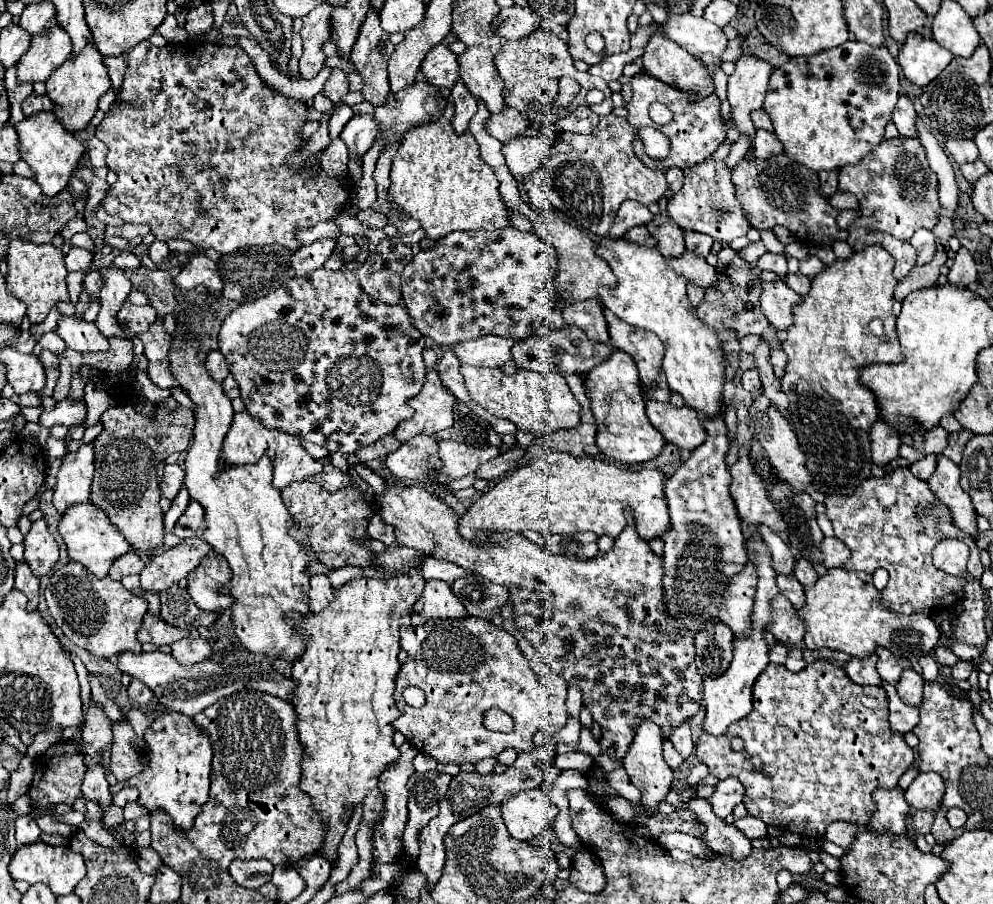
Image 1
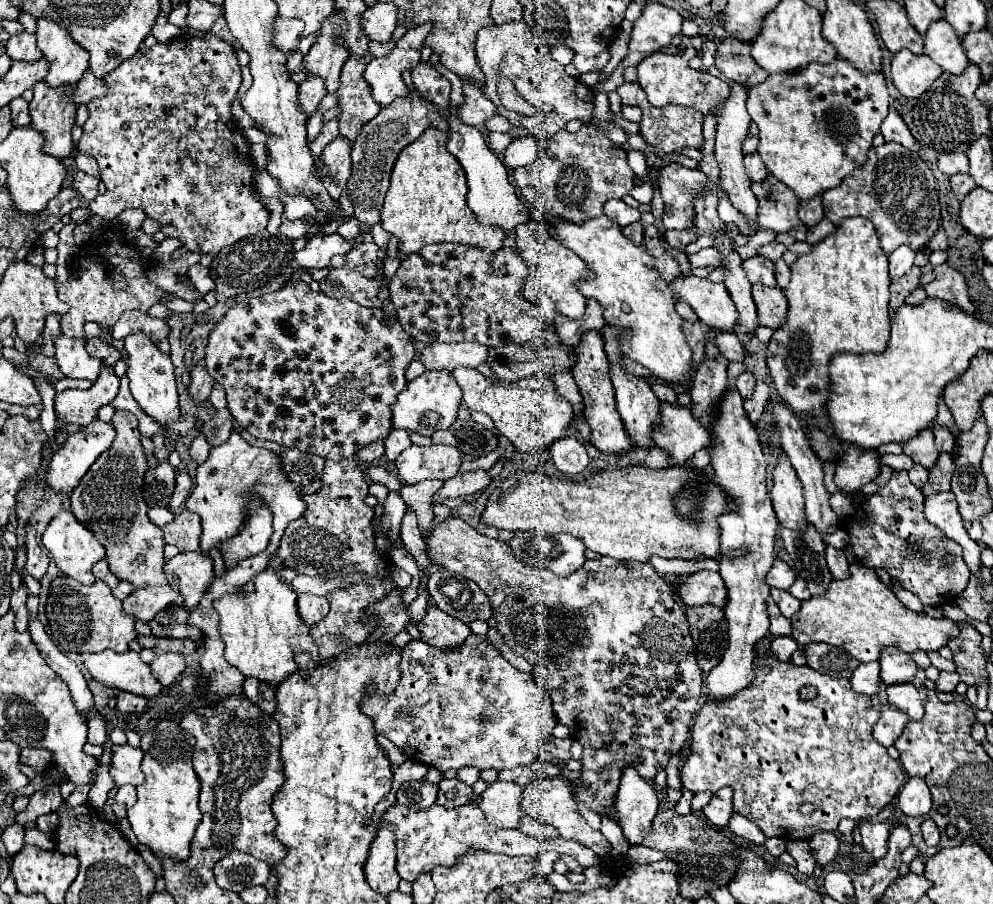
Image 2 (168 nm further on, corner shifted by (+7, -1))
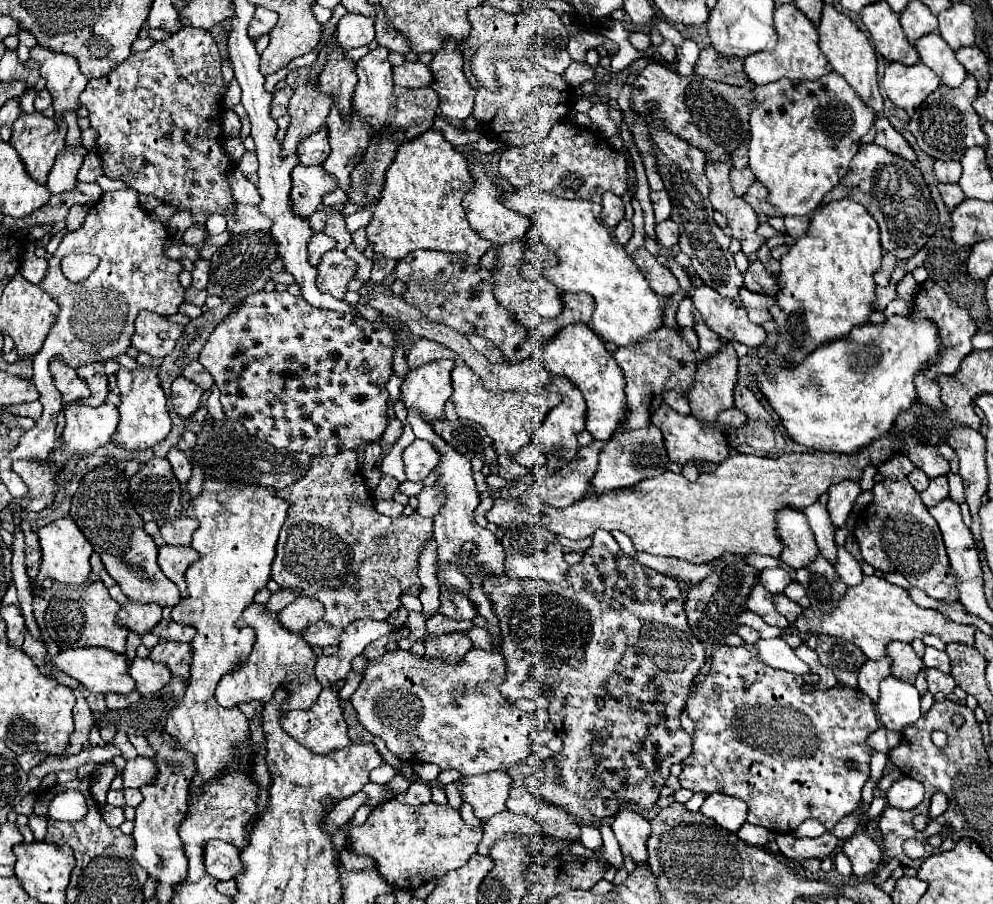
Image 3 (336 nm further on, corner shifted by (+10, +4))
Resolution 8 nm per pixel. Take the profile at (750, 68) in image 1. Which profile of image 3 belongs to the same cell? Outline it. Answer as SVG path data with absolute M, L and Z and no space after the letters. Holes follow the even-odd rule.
M731 158L723 160L709 160L705 166L705 174L711 182L711 204L715 210L719 210L729 220L729 236L737 238L741 242L741 250L745 254L757 252L767 240L759 236L755 230L759 226L755 210L743 200L743 196L737 196L733 192L729 172L731 172Z

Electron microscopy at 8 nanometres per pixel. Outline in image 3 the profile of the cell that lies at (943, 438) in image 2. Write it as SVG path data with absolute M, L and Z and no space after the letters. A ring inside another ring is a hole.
M939 442L939 444L937 444L937 452L939 452L939 456L941 456L941 458L945 458L945 460L949 462L951 472L959 472L959 462L957 462L957 456L953 456L951 448L949 448L945 442Z

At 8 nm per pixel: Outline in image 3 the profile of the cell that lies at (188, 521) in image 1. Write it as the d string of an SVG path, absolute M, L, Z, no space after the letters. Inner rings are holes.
M181 514L177 518L171 518L169 522L165 522L161 526L161 536L167 544L171 546L189 546L191 544L191 536L197 530L199 522Z

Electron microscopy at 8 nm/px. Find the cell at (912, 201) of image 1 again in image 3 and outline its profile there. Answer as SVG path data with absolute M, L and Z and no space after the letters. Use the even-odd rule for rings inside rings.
M861 144L849 172L839 184L851 188L847 198L863 204L875 218L881 230L883 250L895 250L899 260L911 258L933 236L939 222L939 212L919 168L913 162L905 162L905 158L883 150L877 144Z

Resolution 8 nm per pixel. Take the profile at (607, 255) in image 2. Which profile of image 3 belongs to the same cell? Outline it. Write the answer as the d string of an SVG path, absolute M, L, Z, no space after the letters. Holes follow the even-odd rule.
M537 186L505 192L503 202L507 208L527 216L529 222L533 222L533 236L545 242L559 256L559 264L555 268L537 270L535 254L527 250L521 268L523 278L541 274L563 292L591 294L597 304L593 310L593 330L615 346L641 342L663 326L663 308L659 296L651 290L647 278L629 258L627 250L615 242L613 228L601 222L599 204L589 200L561 200L553 194L543 194L543 190L537 190Z

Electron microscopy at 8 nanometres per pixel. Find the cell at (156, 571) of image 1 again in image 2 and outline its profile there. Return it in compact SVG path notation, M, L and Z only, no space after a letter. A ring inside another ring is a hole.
M168 583L164 587L136 589L128 599L124 599L122 611L142 623L150 623L156 617L156 613L172 605L176 597L178 597L176 583Z

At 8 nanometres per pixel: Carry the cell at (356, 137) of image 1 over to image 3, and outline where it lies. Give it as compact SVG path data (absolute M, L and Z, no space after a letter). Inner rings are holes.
M295 166L293 168L293 212L301 212L305 216L311 216L319 206L325 194L333 192L337 186L337 178L333 174L325 172L323 166Z

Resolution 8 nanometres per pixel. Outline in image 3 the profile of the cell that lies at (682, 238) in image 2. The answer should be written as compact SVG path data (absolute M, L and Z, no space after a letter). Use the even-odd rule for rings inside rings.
M673 220L659 222L659 224L655 226L655 232L657 232L657 240L659 240L663 246L667 246L667 248L671 248L673 244L679 242L679 226L677 226Z

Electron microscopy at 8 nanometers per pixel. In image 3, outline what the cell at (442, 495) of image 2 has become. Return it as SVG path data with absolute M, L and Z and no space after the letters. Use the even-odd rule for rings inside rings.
M429 486L429 488L423 488L417 496L419 500L419 508L417 512L421 516L435 516L439 512L439 508L443 506L445 502L445 490L441 486Z

